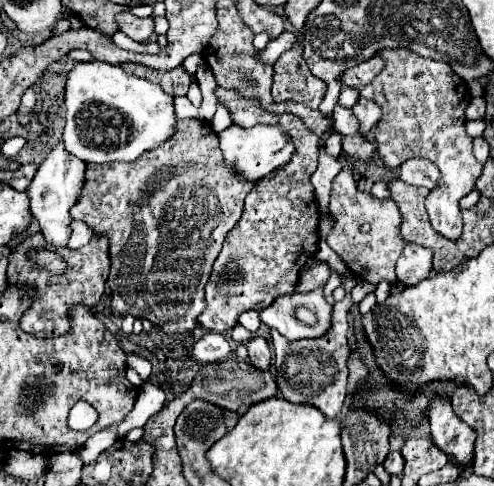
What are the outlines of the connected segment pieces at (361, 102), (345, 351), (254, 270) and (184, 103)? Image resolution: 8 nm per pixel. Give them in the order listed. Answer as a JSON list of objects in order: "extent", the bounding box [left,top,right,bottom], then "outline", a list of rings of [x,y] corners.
[{"extent":[353,96,381,136],"outline":[[[363,96],[357,100],[357,104],[353,106],[353,114],[357,116],[359,124],[361,124],[361,134],[365,136],[381,118],[381,106],[375,104],[373,100],[365,100]]]},{"extent":[271,276,357,418],"outline":[[[343,276],[341,286],[345,288],[345,298],[341,302],[335,302],[333,306],[333,326],[329,334],[317,340],[297,340],[289,342],[279,332],[271,330],[273,346],[275,346],[275,380],[279,386],[279,392],[289,402],[301,402],[317,406],[325,418],[335,418],[345,400],[347,390],[347,358],[349,358],[349,344],[347,344],[347,330],[349,330],[349,310],[353,308],[351,290],[357,286],[357,278]]]},{"extent":[199,88,321,332],"outline":[[[217,88],[215,90],[215,96],[217,96],[217,102],[219,104],[223,104],[223,106],[227,106],[231,110],[233,120],[235,120],[237,126],[241,126],[241,128],[251,128],[255,124],[281,126],[291,136],[293,146],[295,146],[293,160],[289,160],[289,164],[275,169],[271,174],[265,176],[265,178],[261,178],[253,186],[253,190],[245,198],[245,210],[241,214],[239,224],[225,238],[223,250],[221,250],[221,254],[217,256],[217,260],[213,264],[211,278],[209,278],[207,286],[205,286],[205,302],[207,302],[207,308],[199,316],[199,324],[205,326],[207,330],[213,330],[213,332],[227,332],[233,326],[237,326],[237,318],[239,318],[241,312],[267,308],[277,296],[293,292],[295,286],[297,286],[301,268],[307,264],[307,260],[311,260],[317,254],[317,244],[319,244],[319,218],[321,218],[321,212],[319,212],[319,206],[315,202],[315,192],[313,192],[313,186],[311,186],[309,178],[311,178],[311,174],[317,168],[319,138],[309,128],[305,130],[305,124],[297,116],[293,116],[293,114],[279,116],[279,122],[261,122],[261,116],[265,116],[265,112],[263,112],[263,108],[259,106],[257,100],[245,100],[237,92],[225,90],[225,88]]]},{"extent":[175,96,199,120],"outline":[[[179,96],[179,98],[175,98],[175,116],[177,116],[177,120],[197,118],[199,112],[197,112],[197,108],[187,100],[187,96]]]}]

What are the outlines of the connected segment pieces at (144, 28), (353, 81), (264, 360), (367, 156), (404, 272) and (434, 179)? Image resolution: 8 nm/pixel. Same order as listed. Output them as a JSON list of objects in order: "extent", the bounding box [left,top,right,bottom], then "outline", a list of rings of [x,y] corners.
[{"extent":[117,14,153,42],"outline":[[[119,14],[117,16],[119,30],[125,32],[135,42],[145,42],[153,34],[153,18],[139,18],[133,14]]]},{"extent":[341,58,383,90],"outline":[[[371,58],[371,60],[365,60],[353,68],[347,68],[343,74],[341,74],[341,84],[345,88],[357,88],[361,90],[363,86],[367,86],[383,68],[383,60],[381,58]]]},{"extent":[247,336,271,370],"outline":[[[253,336],[247,342],[247,348],[249,348],[249,360],[251,360],[251,364],[255,368],[259,368],[259,370],[269,370],[269,366],[271,366],[271,348],[269,348],[267,338]]]},{"extent":[341,136,375,164],"outline":[[[343,136],[341,146],[343,146],[343,154],[357,158],[363,164],[369,164],[373,160],[375,146],[363,136]]]},{"extent":[397,244,431,286],"outline":[[[407,244],[403,248],[401,258],[397,260],[399,282],[407,286],[415,286],[429,274],[431,274],[431,250],[417,244]]]},{"extent":[401,158,441,190],"outline":[[[411,158],[407,160],[401,168],[401,180],[411,184],[411,186],[425,186],[429,190],[437,188],[441,172],[431,160],[421,160],[421,158]]]}]

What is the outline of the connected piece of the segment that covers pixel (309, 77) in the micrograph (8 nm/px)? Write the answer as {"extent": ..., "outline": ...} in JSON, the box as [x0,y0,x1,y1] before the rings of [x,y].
{"extent":[271,48,325,108],"outline":[[[293,48],[275,62],[271,94],[277,102],[295,100],[309,108],[319,108],[325,96],[325,82],[309,72],[301,52],[301,48]]]}

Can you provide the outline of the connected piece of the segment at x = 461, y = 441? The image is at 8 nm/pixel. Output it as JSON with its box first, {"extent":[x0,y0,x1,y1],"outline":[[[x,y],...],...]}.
{"extent":[427,396,475,466],"outline":[[[433,396],[427,408],[433,442],[451,456],[455,464],[469,466],[473,460],[475,432],[465,426],[453,412],[447,396]]]}

